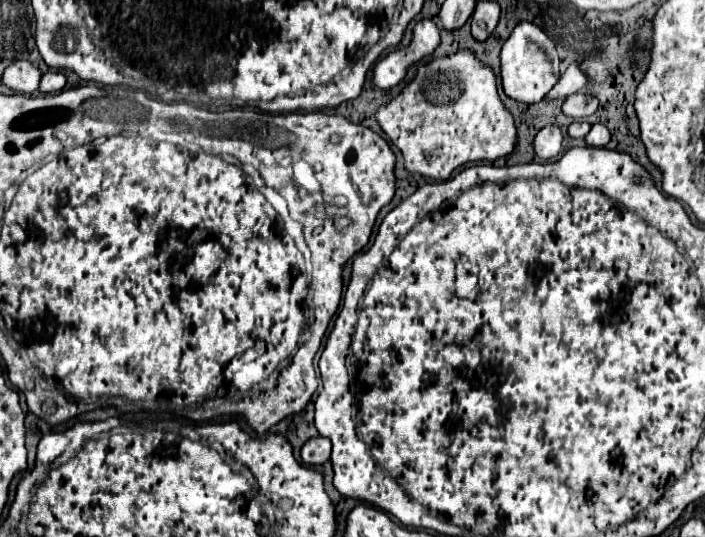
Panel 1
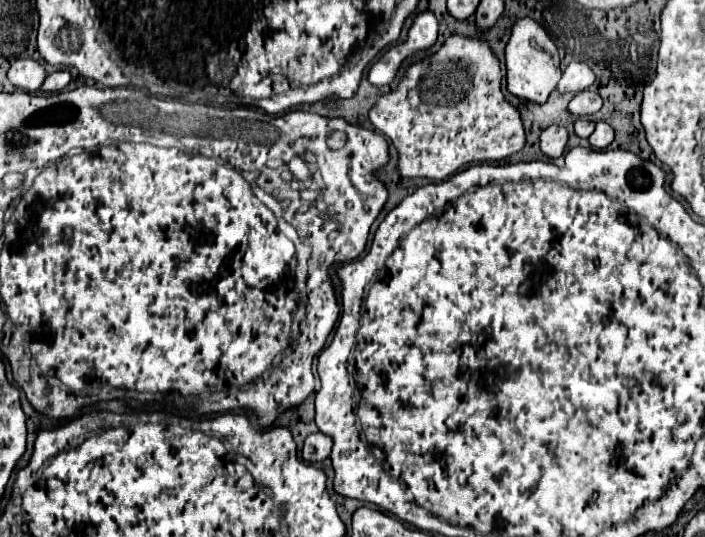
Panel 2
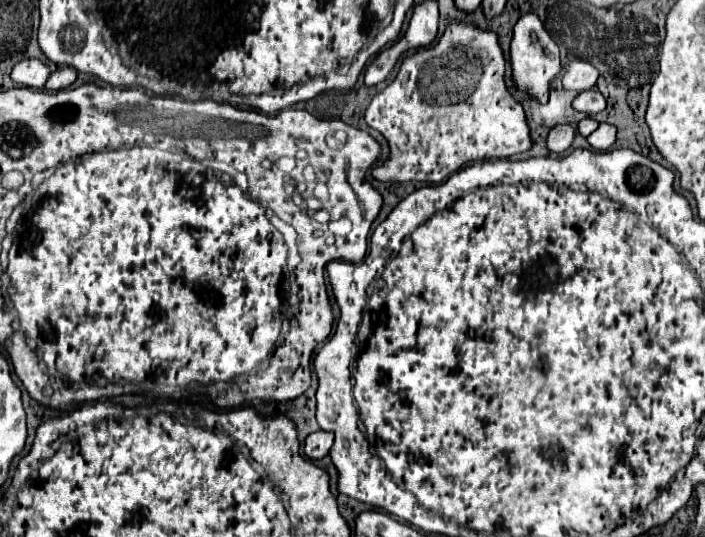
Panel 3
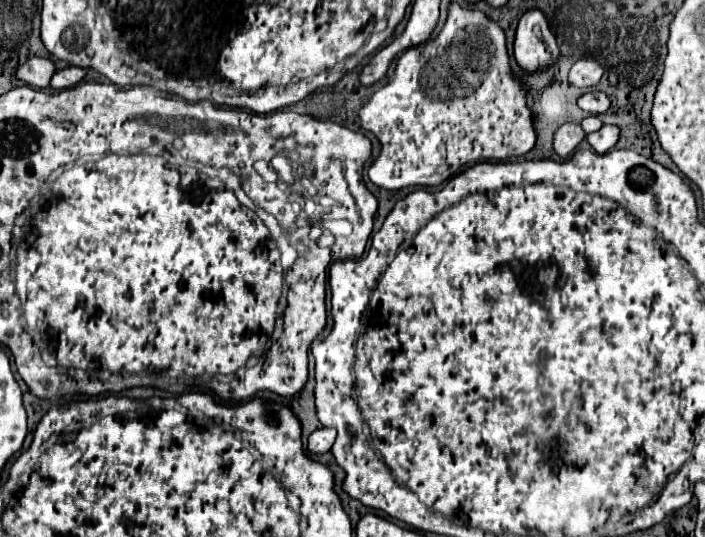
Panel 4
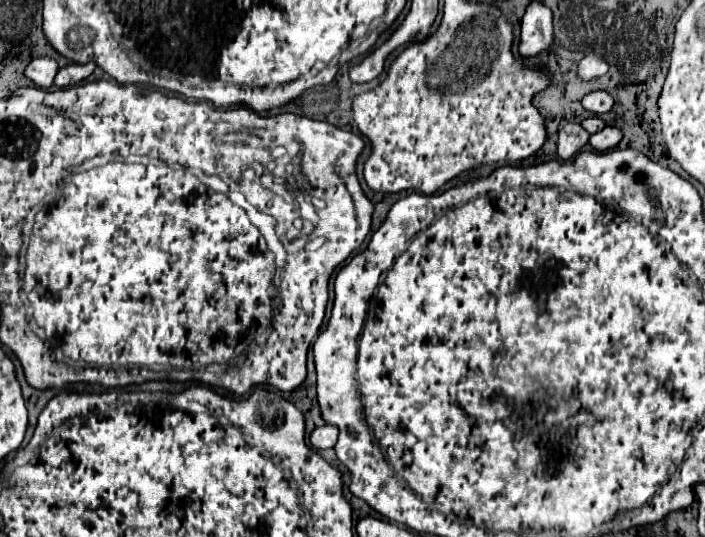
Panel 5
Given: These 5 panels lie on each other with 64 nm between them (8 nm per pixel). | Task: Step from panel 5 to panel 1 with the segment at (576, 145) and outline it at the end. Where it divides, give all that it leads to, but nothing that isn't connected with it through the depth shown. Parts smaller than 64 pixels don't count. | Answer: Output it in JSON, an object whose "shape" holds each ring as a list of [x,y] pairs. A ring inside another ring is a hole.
{"shape":[[[558,126],[542,128],[534,138],[534,150],[542,160],[550,160],[562,150],[562,130]]]}

